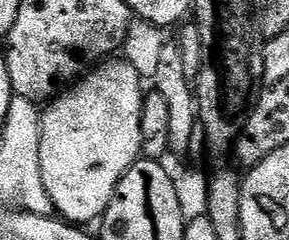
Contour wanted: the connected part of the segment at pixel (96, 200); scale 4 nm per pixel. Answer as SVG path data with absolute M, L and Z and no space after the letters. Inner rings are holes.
M106 60L92 72L72 83L44 107L41 114L39 164L45 193L54 201L54 208L66 222L96 223L109 206L119 180L138 161L141 154L141 99L143 79L124 60Z

